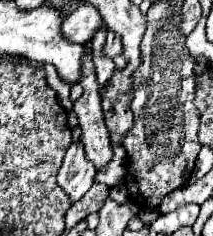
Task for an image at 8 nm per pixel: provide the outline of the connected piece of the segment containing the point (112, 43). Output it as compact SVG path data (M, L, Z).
M113 31L107 33L107 43L105 43L105 55L107 57L115 57L115 55L121 55L123 53L123 43L121 43L121 37Z

